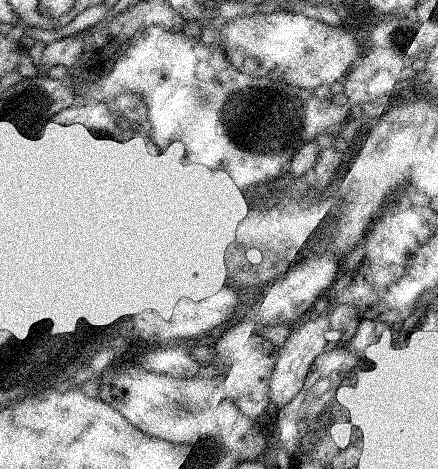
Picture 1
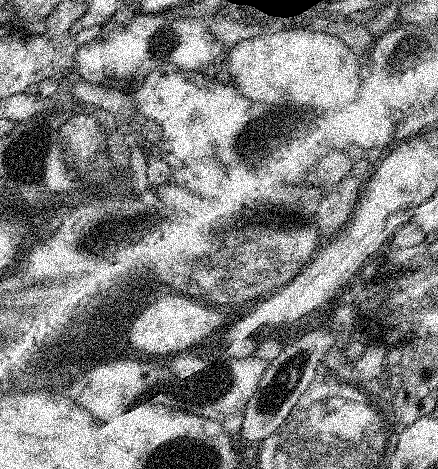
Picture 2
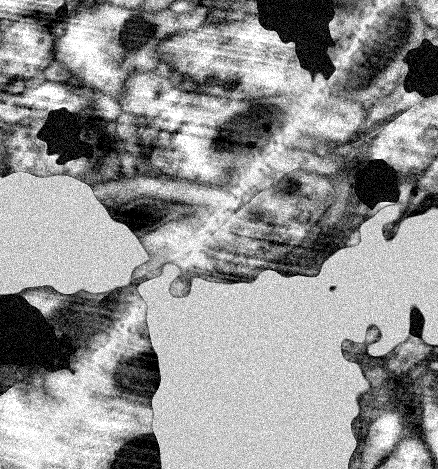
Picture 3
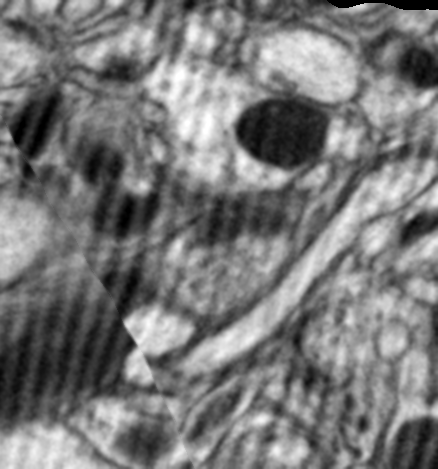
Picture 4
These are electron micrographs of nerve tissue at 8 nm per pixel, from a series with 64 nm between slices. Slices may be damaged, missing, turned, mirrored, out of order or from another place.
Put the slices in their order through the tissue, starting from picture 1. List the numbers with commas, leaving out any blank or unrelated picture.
1, 4, 2, 3

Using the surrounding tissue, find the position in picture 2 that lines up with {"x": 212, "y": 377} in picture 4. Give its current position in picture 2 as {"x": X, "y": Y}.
{"x": 275, "y": 342}

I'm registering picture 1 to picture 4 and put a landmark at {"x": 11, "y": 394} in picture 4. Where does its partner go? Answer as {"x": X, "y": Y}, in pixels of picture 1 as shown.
{"x": 24, "y": 366}

